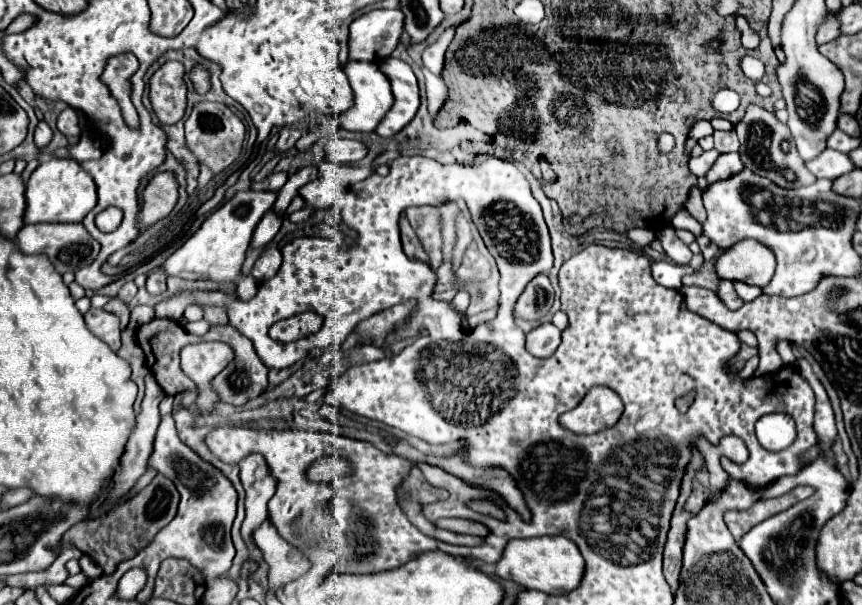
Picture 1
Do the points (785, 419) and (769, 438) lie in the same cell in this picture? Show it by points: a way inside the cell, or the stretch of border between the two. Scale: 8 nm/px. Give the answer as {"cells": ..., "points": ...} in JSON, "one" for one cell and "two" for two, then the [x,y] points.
{"cells":"one","points":[[775,429]]}

